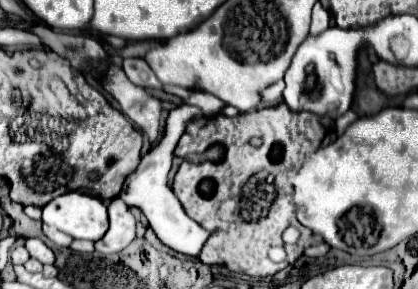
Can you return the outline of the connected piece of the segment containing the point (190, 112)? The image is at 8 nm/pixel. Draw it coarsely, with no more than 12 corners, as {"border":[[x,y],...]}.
{"border":[[182,104],[119,198],[141,208],[157,238],[197,258],[211,233],[187,216],[167,176],[186,125]]}

